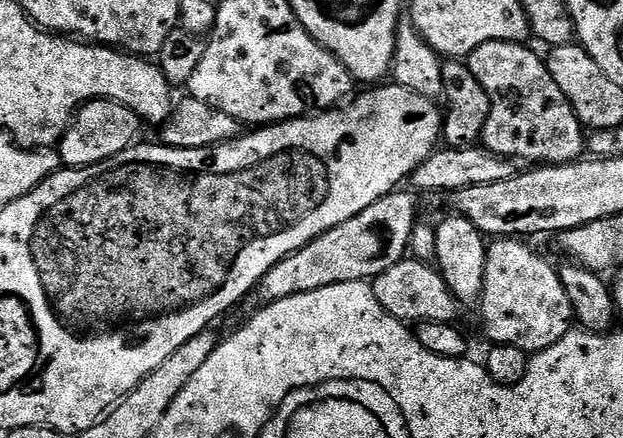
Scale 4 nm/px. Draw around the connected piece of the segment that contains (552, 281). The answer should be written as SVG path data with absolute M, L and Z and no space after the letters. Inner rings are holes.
M499 237L488 246L483 297L477 310L483 314L483 327L492 344L508 343L522 351L534 353L549 349L549 345L557 345L561 337L573 330L575 310L569 301L569 293L565 293L565 285L561 285L556 264L551 264L545 256L538 255L523 243L526 242L519 237Z

